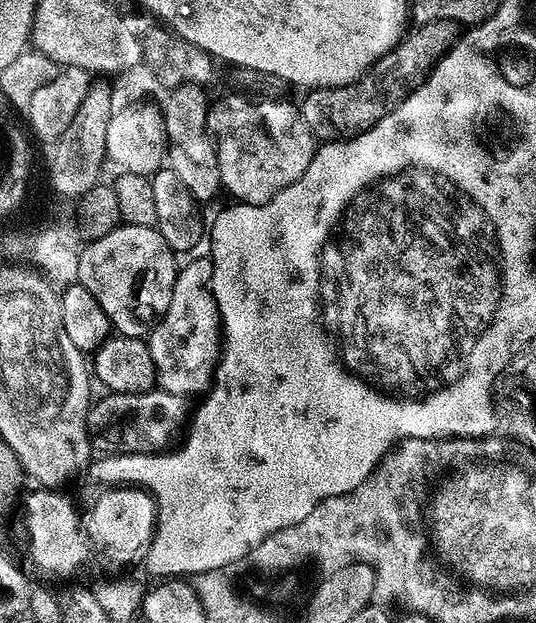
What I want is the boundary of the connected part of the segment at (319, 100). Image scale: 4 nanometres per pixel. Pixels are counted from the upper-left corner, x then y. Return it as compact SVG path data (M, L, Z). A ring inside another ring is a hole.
M434 20L412 29L354 84L336 88L313 88L304 95L307 97L301 100L301 115L316 141L349 140L352 136L377 126L377 122L381 122L385 114L392 112L423 81L432 65L455 43L461 32L460 25L453 24L450 20Z

